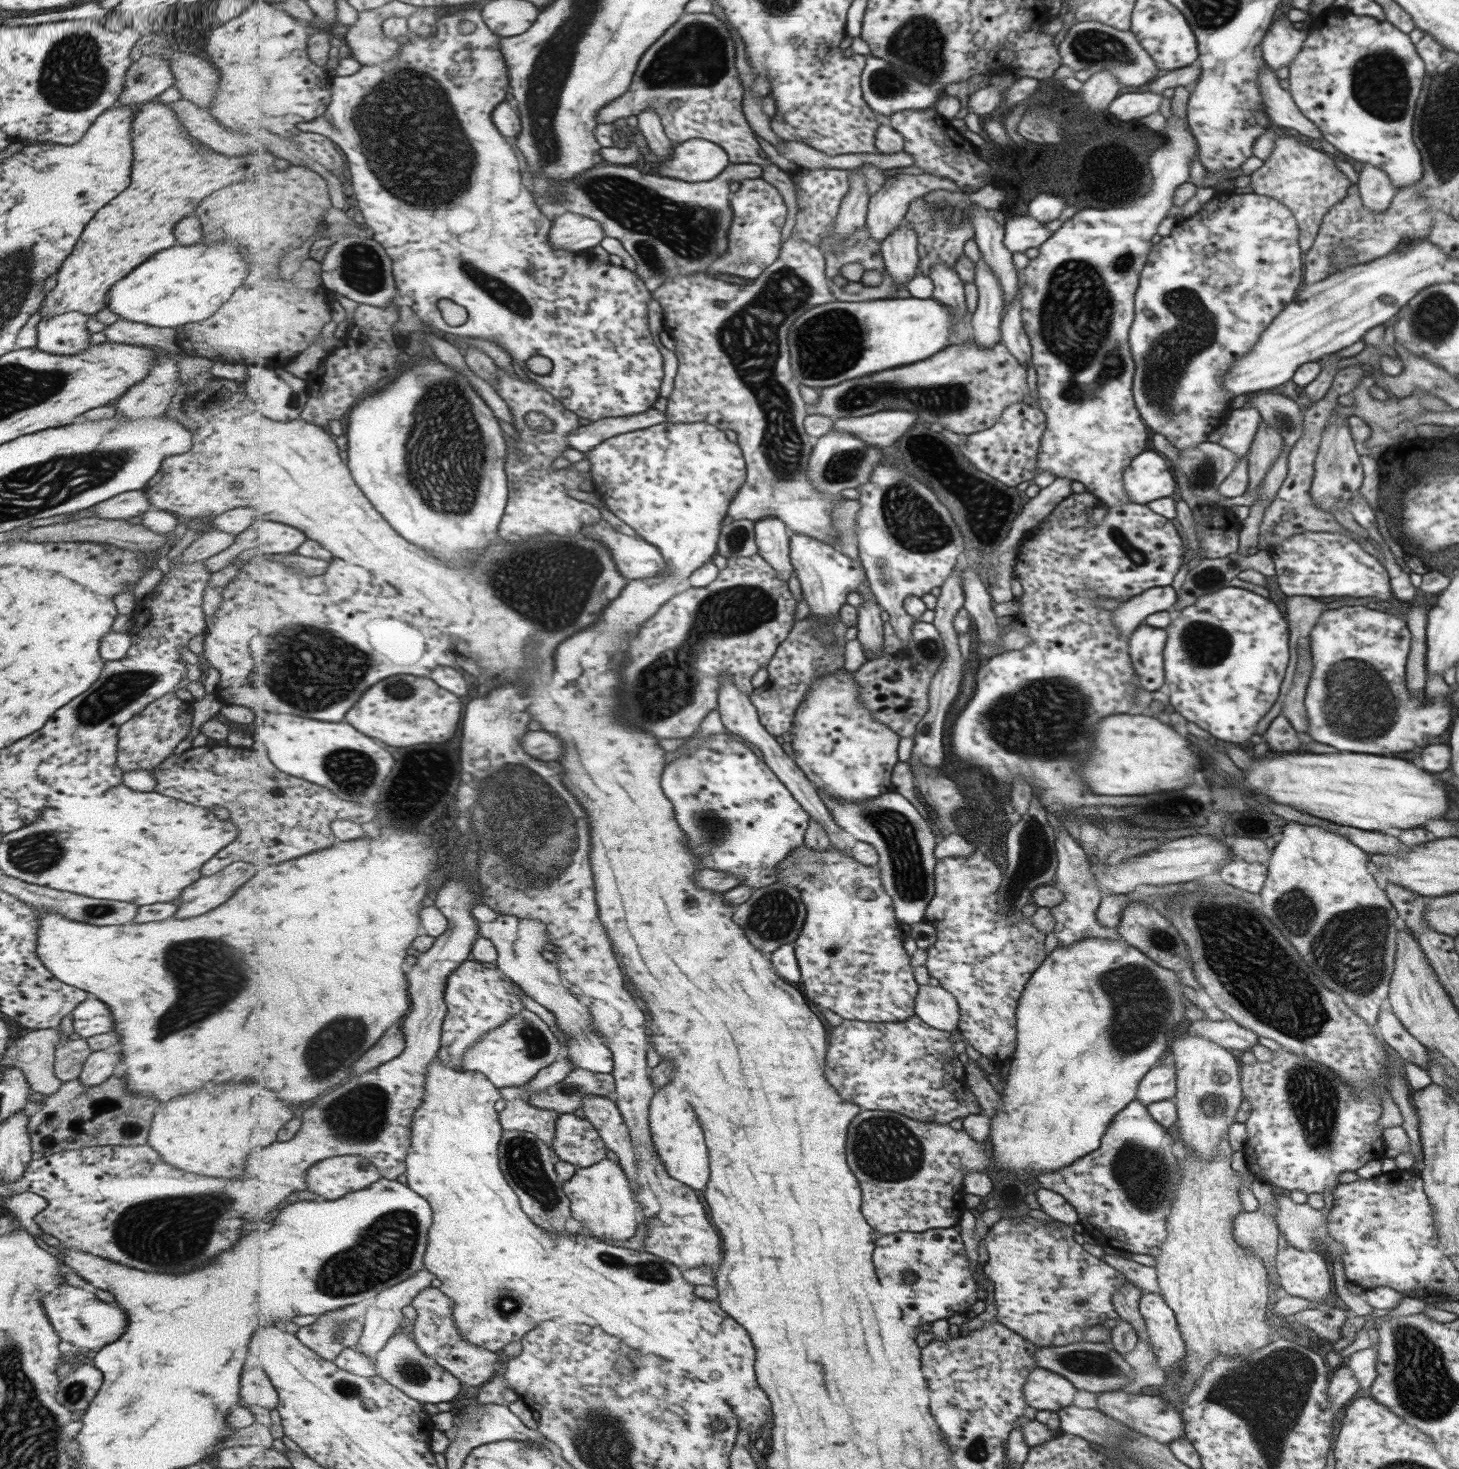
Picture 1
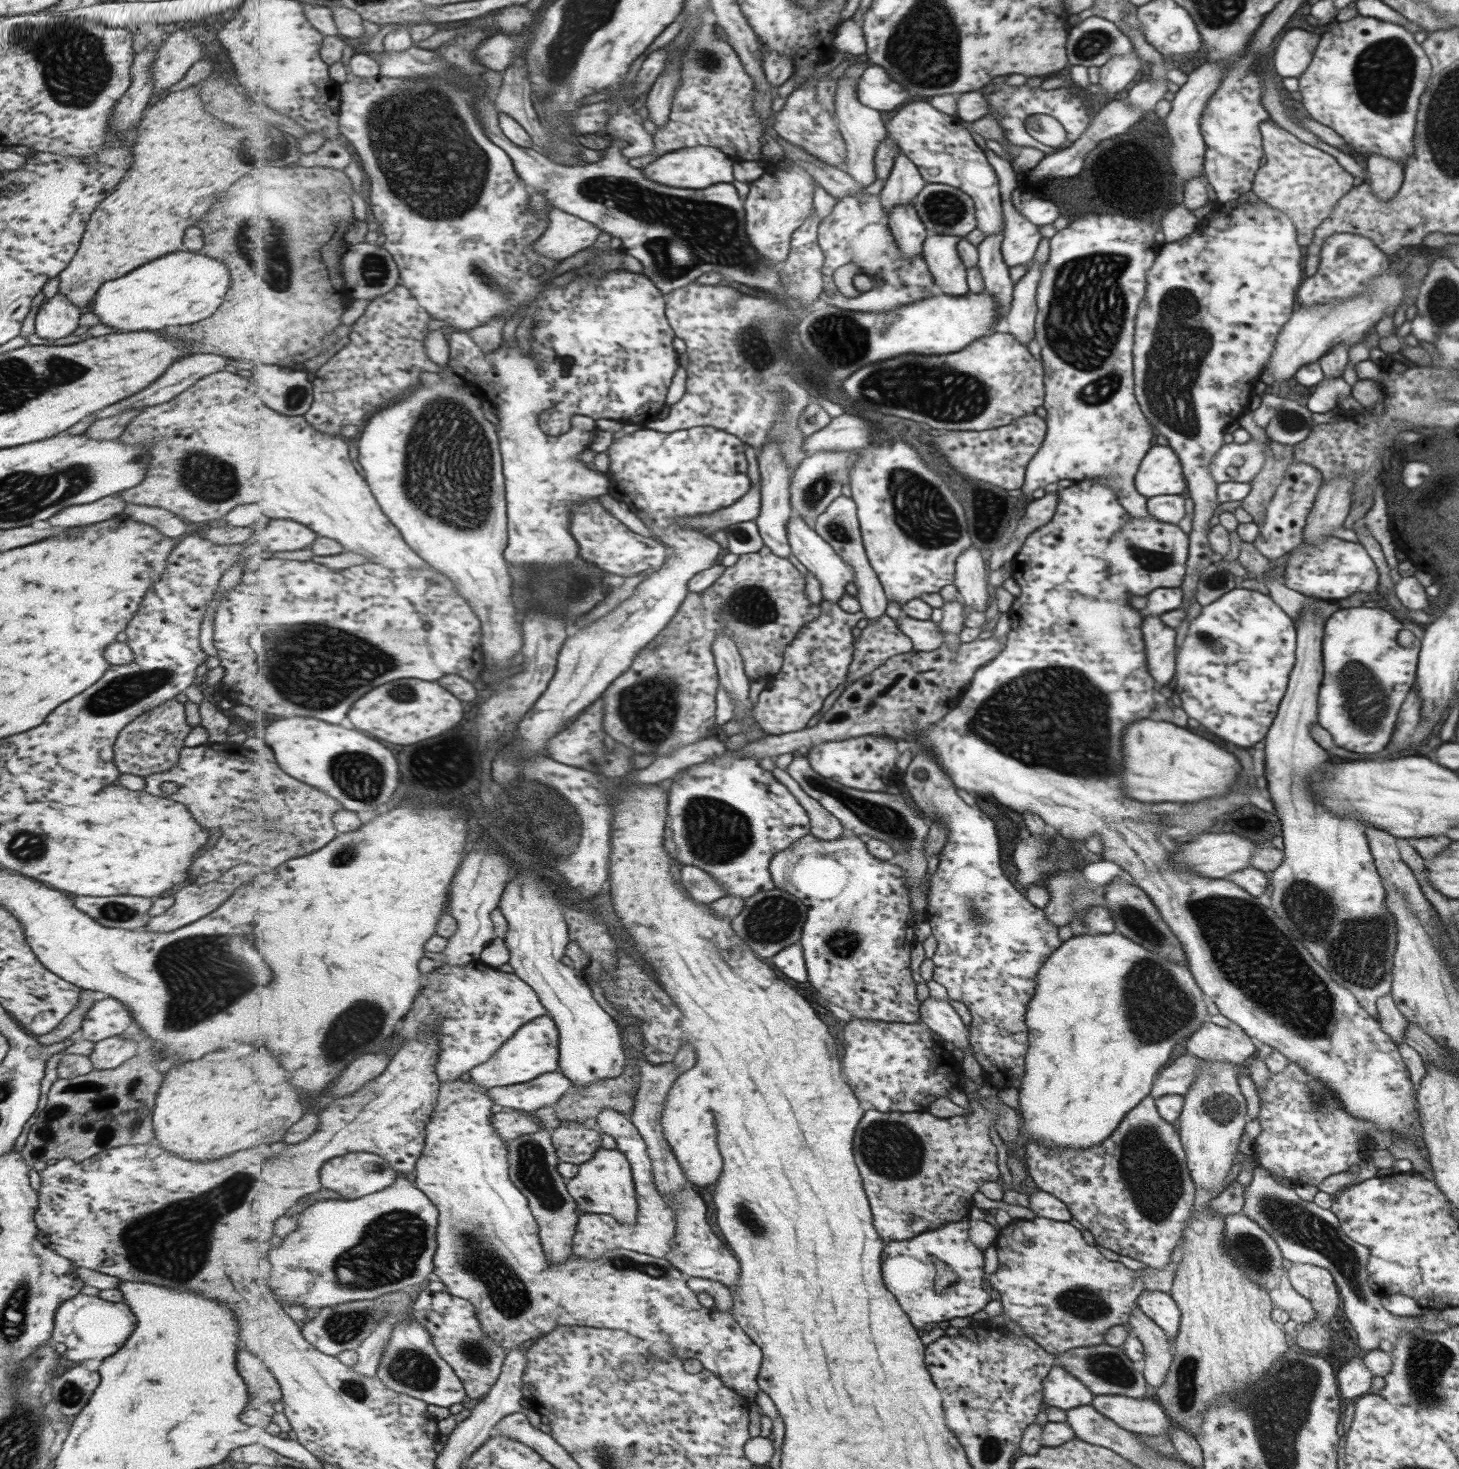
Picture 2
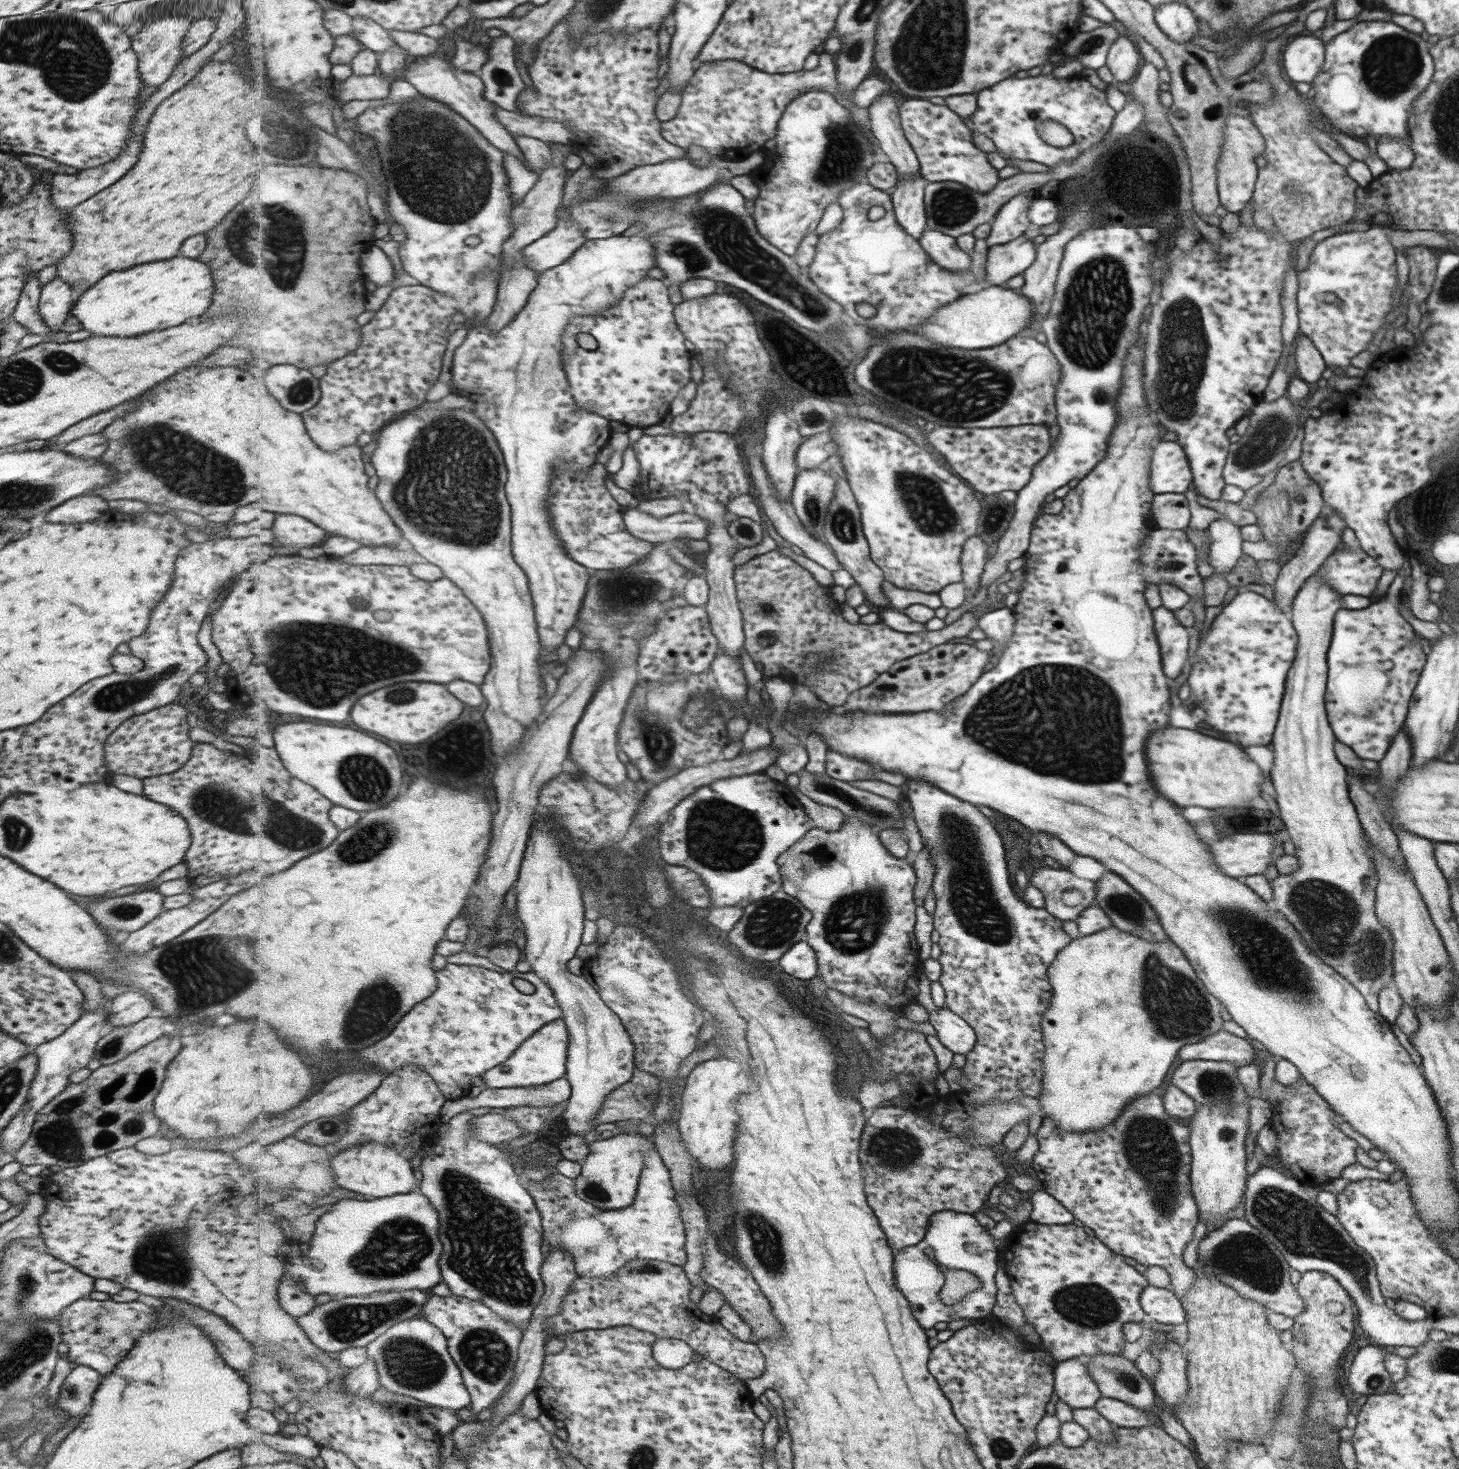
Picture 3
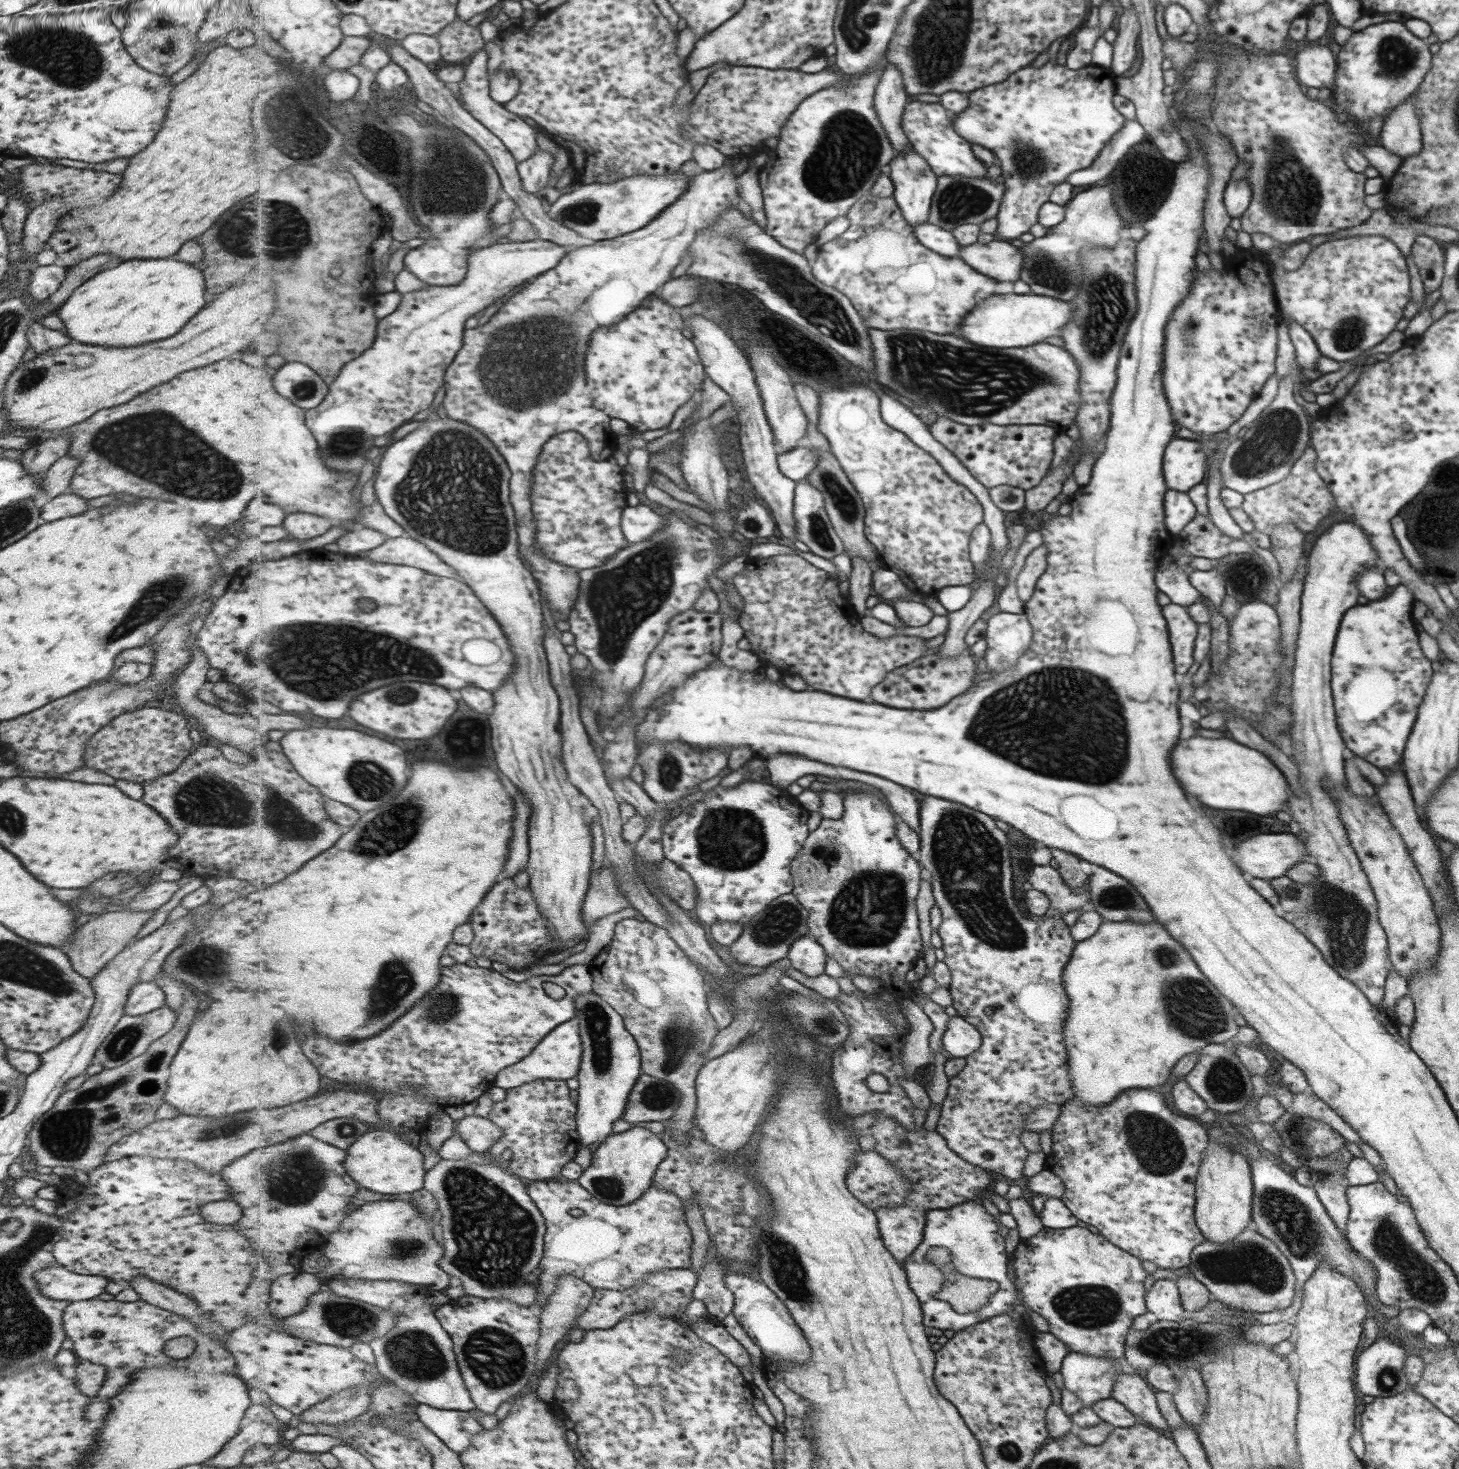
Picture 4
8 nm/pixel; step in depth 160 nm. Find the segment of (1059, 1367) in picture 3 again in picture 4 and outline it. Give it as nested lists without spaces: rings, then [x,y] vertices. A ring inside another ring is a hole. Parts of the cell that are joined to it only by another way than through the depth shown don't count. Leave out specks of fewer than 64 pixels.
[[[1068,1353],[1063,1357],[1058,1370],[1063,1377],[1063,1386],[1081,1400],[1083,1407],[1110,1397],[1115,1388],[1116,1374],[1124,1364],[1111,1357]]]

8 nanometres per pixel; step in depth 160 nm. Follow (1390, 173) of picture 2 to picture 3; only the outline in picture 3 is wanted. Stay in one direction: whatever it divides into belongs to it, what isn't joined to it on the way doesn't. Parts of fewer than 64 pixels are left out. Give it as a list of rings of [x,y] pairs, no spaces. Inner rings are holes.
[[[1409,134],[1404,139],[1391,137],[1377,138],[1375,154],[1379,160],[1386,164],[1388,172],[1407,169],[1414,159],[1414,154],[1410,147]]]

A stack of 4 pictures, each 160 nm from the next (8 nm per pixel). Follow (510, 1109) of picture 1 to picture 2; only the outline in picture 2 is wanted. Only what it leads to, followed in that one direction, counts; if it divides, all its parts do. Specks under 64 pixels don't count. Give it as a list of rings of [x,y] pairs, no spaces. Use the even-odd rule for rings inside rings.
[[[525,1110],[499,1111],[494,1114],[493,1125],[506,1142],[544,1129],[541,1120],[538,1117],[531,1117]]]

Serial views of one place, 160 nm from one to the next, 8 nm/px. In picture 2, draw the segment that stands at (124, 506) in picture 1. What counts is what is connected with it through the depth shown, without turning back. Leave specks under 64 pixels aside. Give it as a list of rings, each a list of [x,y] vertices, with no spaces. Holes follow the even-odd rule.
[[[107,495],[99,500],[75,506],[67,506],[67,510],[59,510],[47,519],[51,526],[85,526],[107,520],[117,515],[123,516],[125,502],[119,495]]]

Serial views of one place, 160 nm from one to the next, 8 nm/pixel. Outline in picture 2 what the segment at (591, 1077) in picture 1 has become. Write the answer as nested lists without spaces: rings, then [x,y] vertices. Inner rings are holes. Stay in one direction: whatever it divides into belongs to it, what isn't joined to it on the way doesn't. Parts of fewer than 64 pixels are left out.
[[[629,1063],[625,1066],[625,1073],[617,1078],[598,1080],[587,1086],[572,1087],[561,1097],[561,1100],[553,1106],[559,1120],[583,1122],[589,1118],[598,1118],[600,1112],[606,1108],[619,1112],[634,1112],[636,1097],[642,1082],[642,1074],[637,1072]]]

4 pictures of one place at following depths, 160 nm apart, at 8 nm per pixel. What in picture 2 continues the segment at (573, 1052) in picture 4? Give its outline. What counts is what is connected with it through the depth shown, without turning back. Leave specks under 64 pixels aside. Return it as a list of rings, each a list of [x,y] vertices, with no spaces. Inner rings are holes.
[[[545,1015],[524,1024],[514,1038],[508,1040],[489,1062],[475,1066],[470,1076],[479,1086],[490,1088],[523,1084],[543,1074],[560,1070],[560,1030],[555,1019]]]

